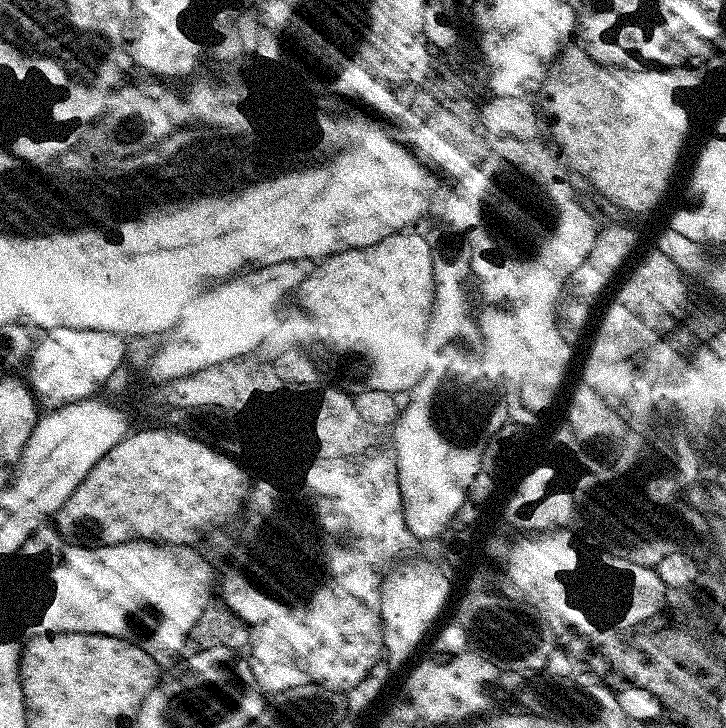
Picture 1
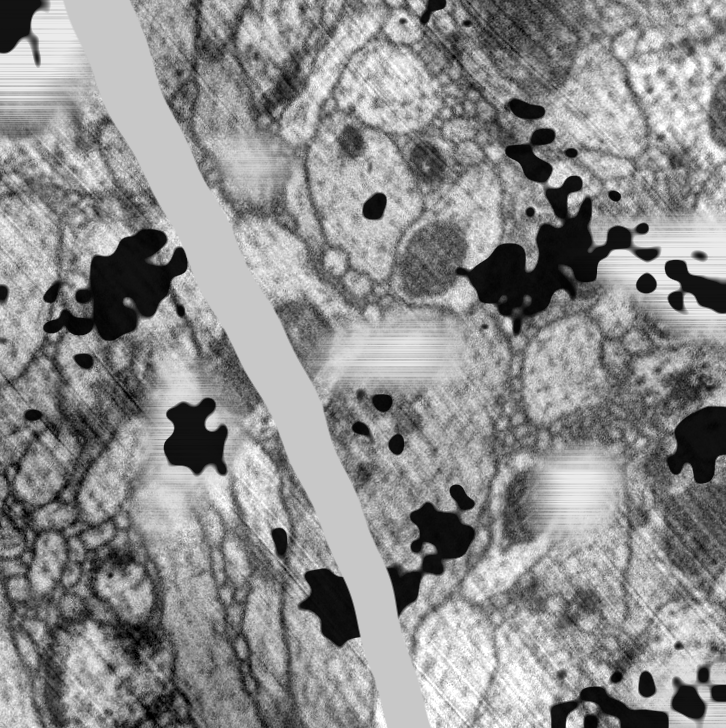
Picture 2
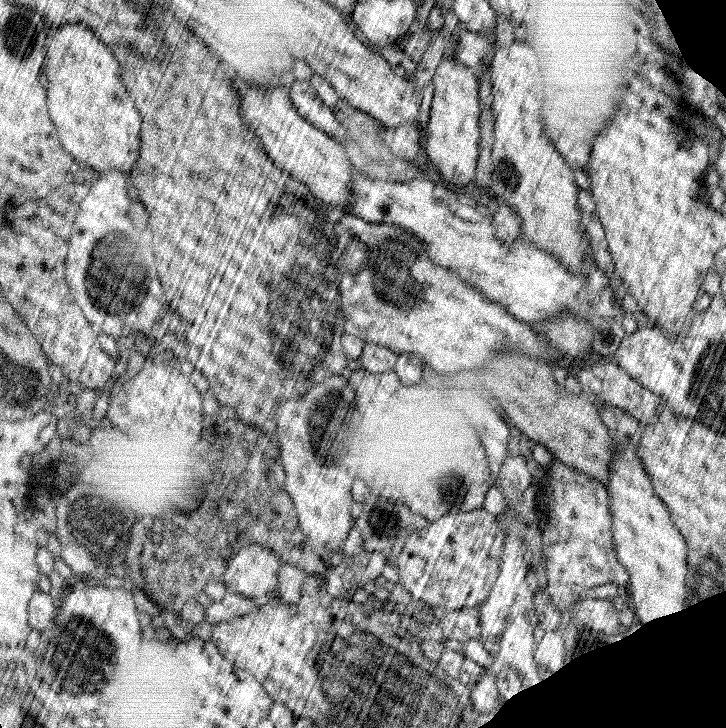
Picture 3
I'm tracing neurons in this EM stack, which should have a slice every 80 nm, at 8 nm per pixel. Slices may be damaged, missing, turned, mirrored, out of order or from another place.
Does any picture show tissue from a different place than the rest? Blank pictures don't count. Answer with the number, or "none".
1

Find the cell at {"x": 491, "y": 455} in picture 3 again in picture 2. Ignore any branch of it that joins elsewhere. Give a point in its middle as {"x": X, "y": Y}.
{"x": 298, "y": 204}

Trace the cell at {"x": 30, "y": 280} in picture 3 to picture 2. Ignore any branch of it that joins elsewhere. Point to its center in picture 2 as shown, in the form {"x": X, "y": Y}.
{"x": 594, "y": 557}

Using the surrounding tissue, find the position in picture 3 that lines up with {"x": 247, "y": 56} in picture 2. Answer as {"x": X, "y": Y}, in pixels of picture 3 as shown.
{"x": 592, "y": 500}

